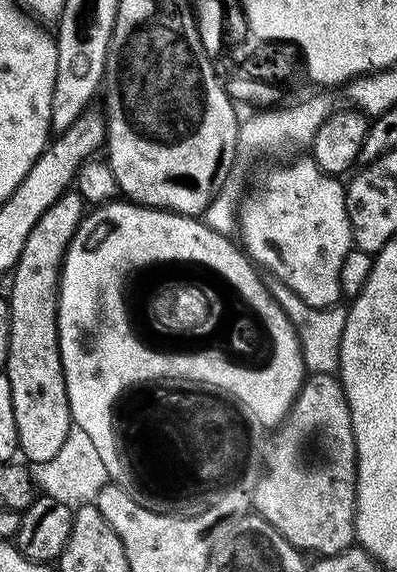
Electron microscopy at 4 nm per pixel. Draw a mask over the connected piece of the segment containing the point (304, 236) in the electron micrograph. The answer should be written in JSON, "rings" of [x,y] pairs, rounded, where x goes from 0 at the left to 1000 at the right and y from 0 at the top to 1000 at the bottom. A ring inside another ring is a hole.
{"rings":[[[753,273],[720,287],[730,285],[713,295],[685,297],[632,337],[627,332],[612,343],[599,369],[597,406],[610,407],[605,428],[642,465],[657,467],[673,479],[680,476],[698,497],[746,509],[746,516],[786,537],[826,540],[849,535],[861,519],[856,465],[866,462],[866,446],[877,446],[887,434],[872,327],[849,308],[811,301],[778,273]]]}

